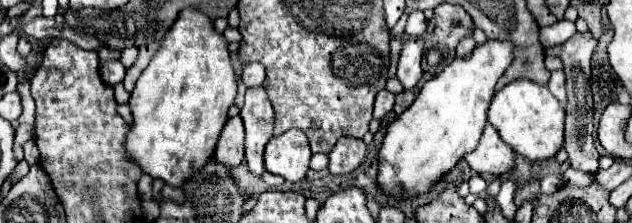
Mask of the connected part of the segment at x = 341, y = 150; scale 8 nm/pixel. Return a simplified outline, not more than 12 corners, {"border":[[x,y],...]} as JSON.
{"border":[[341,137],[329,153],[329,173],[345,175],[365,159],[365,143]]}

